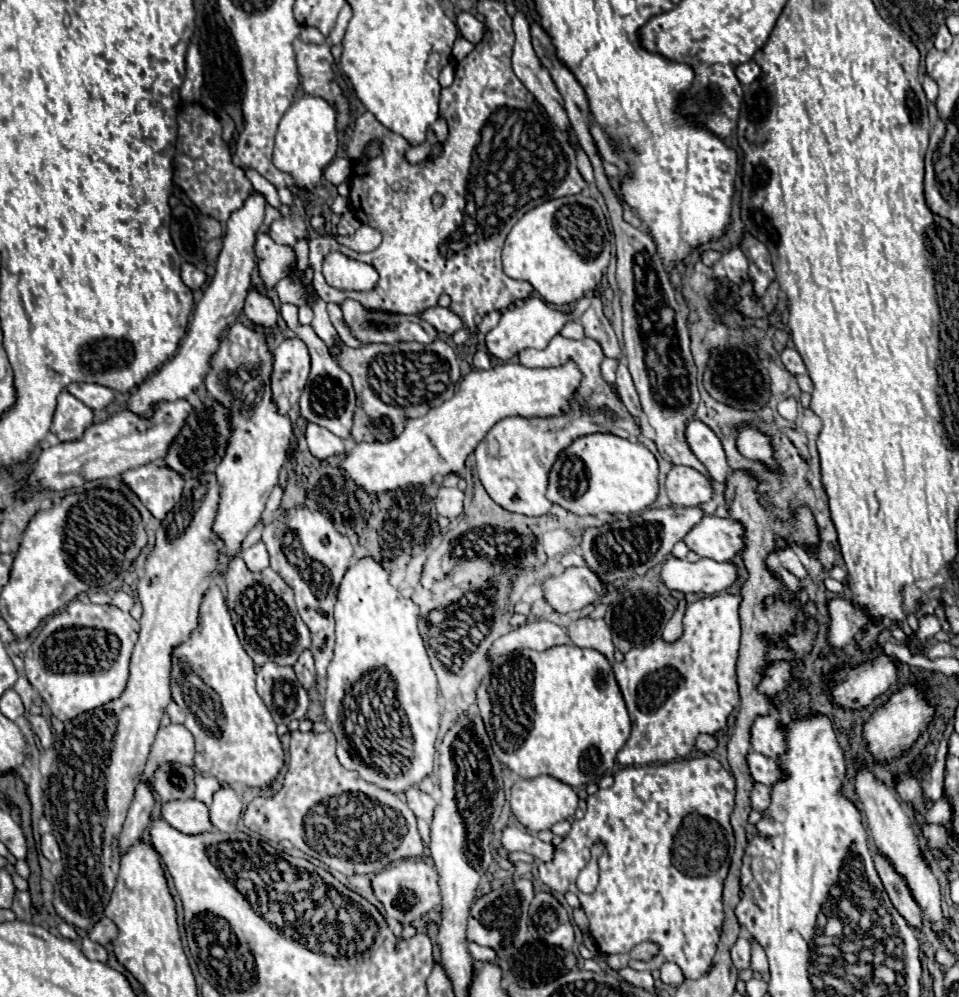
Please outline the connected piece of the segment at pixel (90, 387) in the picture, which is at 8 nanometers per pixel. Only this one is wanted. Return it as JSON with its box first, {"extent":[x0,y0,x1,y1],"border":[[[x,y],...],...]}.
{"extent":[66,382,114,410],"border":[[[72,382],[66,390],[92,410],[102,410],[114,400],[114,392],[110,388],[106,388],[106,386],[100,386],[100,384]]]}

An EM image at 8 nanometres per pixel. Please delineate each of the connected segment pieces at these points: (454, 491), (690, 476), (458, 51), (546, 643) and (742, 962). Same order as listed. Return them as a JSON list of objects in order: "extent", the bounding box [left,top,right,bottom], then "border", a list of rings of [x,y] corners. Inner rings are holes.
[{"extent":[436,488,464,518],"border":[[[440,488],[436,496],[436,510],[440,516],[456,518],[462,514],[464,494],[458,488]]]},{"extent":[666,466,712,506],"border":[[[674,466],[666,478],[666,492],[674,506],[698,506],[712,498],[712,484],[706,476],[688,466]]]},{"extent":[452,38,474,60],"border":[[[458,38],[456,40],[456,44],[454,44],[454,48],[452,48],[452,56],[456,58],[456,60],[462,60],[462,58],[466,58],[470,52],[474,50],[474,44],[472,42],[468,42],[466,38]]]},{"extent":[490,620,570,656],"border":[[[536,620],[524,626],[518,626],[510,634],[498,638],[490,648],[490,656],[502,656],[520,648],[548,650],[558,644],[570,644],[566,630],[548,620]]]},{"extent":[732,932,750,970],"border":[[[742,932],[736,940],[736,944],[732,946],[732,964],[736,966],[736,970],[744,970],[750,964],[750,942],[748,942],[748,934]]]}]

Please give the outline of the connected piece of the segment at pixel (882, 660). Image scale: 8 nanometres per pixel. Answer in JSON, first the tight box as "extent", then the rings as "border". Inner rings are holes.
{"extent":[832,656,896,708],"border":[[[880,656],[876,662],[858,666],[858,668],[842,668],[840,672],[836,672],[834,680],[832,680],[832,698],[838,706],[842,708],[864,708],[868,706],[876,696],[884,694],[888,690],[890,684],[894,684],[896,680],[896,664],[892,662],[890,656]]]}

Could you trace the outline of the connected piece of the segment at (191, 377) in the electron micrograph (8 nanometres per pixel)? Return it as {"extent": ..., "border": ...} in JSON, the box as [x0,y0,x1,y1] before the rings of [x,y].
{"extent":[124,194,264,418],"border":[[[254,194],[250,196],[240,210],[236,210],[228,224],[226,224],[226,236],[224,236],[224,248],[216,260],[216,276],[204,290],[202,300],[198,302],[192,322],[188,326],[188,334],[184,342],[180,344],[176,356],[168,360],[156,374],[152,374],[148,380],[144,380],[136,392],[130,394],[130,398],[124,402],[124,408],[134,412],[140,418],[152,418],[154,416],[154,406],[156,402],[176,402],[188,398],[206,378],[210,372],[210,360],[212,354],[220,348],[220,338],[228,326],[232,326],[244,306],[248,286],[250,286],[250,274],[256,266],[256,256],[254,256],[254,236],[258,226],[264,220],[264,196]]]}

